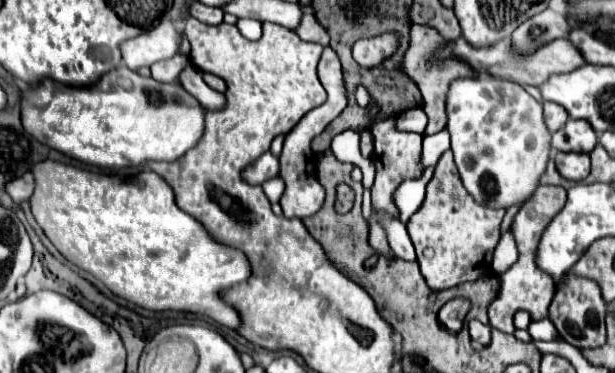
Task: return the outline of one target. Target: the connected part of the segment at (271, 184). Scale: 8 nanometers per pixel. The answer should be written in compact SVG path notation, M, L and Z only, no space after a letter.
M276 176L276 178L268 180L268 182L264 182L264 184L262 184L262 188L264 188L264 194L268 196L268 200L270 200L272 204L276 204L276 202L280 200L282 192L284 192L284 182Z

